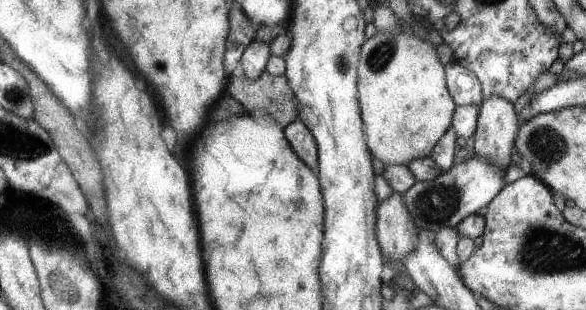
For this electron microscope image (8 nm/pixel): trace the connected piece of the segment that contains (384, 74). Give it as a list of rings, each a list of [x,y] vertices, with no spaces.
[[[404,31],[399,32],[397,35],[391,35],[385,32],[379,32],[367,39],[366,43],[362,47],[361,61],[359,62],[359,95],[360,95],[360,107],[362,112],[362,120],[364,123],[364,130],[366,131],[366,139],[370,150],[373,155],[380,159],[385,166],[405,166],[408,163],[413,162],[419,158],[428,158],[434,151],[434,147],[441,141],[443,134],[447,133],[453,126],[453,111],[455,111],[455,102],[453,96],[450,94],[450,90],[445,85],[446,67],[441,65],[437,53],[435,53],[436,47],[431,45],[431,42],[421,41],[418,35],[406,34]]]

